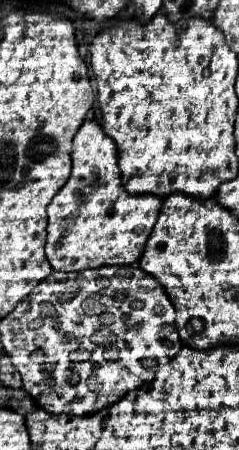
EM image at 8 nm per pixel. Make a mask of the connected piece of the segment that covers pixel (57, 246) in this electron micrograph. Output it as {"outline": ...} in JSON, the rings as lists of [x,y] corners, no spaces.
{"outline":[[[85,121],[73,139],[73,171],[61,191],[47,205],[47,245],[45,255],[55,271],[83,271],[103,265],[131,265],[139,261],[145,243],[159,217],[159,197],[129,197],[121,185],[121,173],[117,165],[117,147],[107,137],[97,121]]]}

